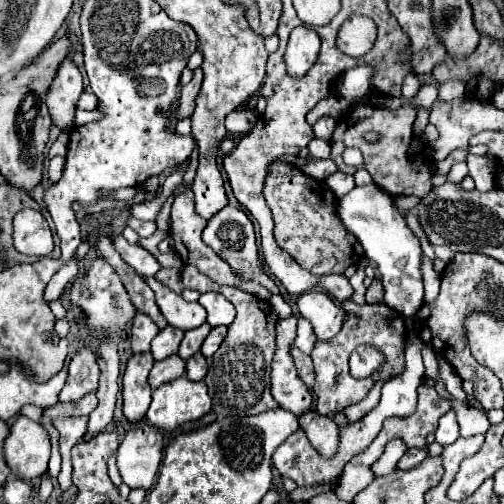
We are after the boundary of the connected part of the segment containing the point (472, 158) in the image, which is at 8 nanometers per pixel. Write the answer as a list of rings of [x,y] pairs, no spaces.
[[[468,154],[466,158],[468,174],[475,183],[478,191],[486,192],[494,187],[496,165],[492,160],[485,156]]]

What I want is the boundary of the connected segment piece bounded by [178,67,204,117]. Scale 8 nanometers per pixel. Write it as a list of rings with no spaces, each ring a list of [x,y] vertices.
[[[198,67],[194,71],[194,79],[182,87],[180,91],[180,103],[178,103],[178,117],[186,117],[186,115],[192,115],[194,111],[194,105],[196,105],[196,95],[200,91],[200,83],[204,79],[204,73],[202,69]]]

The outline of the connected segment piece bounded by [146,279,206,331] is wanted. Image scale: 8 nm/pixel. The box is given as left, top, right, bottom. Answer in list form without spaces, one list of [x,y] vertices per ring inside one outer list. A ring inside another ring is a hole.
[[[150,279],[146,283],[156,293],[156,303],[158,303],[162,315],[166,317],[168,325],[178,327],[182,331],[188,331],[188,329],[200,327],[206,321],[206,309],[200,303],[184,301],[182,295],[178,295],[170,287],[158,283],[156,279]]]

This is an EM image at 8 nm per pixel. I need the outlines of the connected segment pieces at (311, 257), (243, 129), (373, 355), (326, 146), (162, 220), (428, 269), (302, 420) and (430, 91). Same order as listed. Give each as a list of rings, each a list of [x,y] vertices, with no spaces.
[[[276,161],[264,183],[264,199],[274,215],[276,243],[312,275],[344,273],[346,267],[358,265],[364,251],[358,239],[336,219],[336,197],[324,181],[308,179],[294,163]]]
[[[251,109],[236,110],[227,115],[225,119],[225,126],[227,131],[232,134],[240,134],[244,136],[249,133],[257,121],[257,116]]]
[[[362,345],[350,357],[350,371],[354,377],[362,379],[362,377],[368,377],[374,369],[378,369],[382,361],[384,361],[384,355],[378,349],[370,345]]]
[[[314,139],[310,143],[310,157],[312,159],[328,159],[330,157],[330,143],[322,139]]]
[[[173,193],[168,197],[168,199],[166,200],[166,202],[163,204],[157,219],[156,219],[156,225],[157,228],[162,230],[162,231],[166,231],[168,232],[170,229],[170,212],[171,212],[171,207],[174,201],[174,196]]]
[[[426,256],[422,258],[422,279],[425,289],[425,303],[431,303],[439,294],[440,278],[439,275],[433,270],[432,261]]]
[[[316,409],[298,417],[300,429],[310,439],[312,447],[326,457],[332,457],[338,449],[338,425],[328,415],[320,415]]]
[[[426,85],[420,89],[418,97],[416,97],[416,107],[432,107],[434,99],[438,97],[438,87],[436,85]]]

